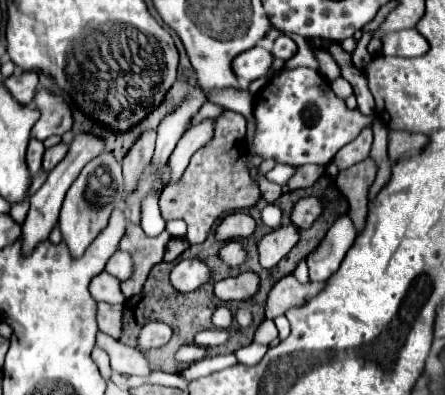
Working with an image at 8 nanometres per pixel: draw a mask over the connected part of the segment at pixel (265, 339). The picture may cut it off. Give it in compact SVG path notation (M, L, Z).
M265 320L265 322L257 328L257 332L255 332L255 342L259 342L259 344L269 344L269 342L275 340L275 338L277 338L277 328L275 328L273 320Z

